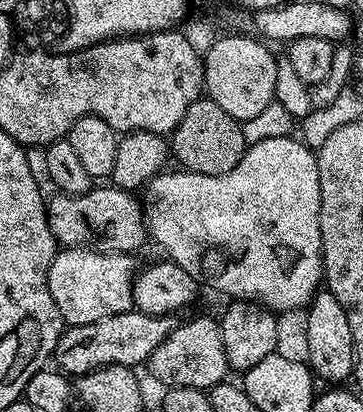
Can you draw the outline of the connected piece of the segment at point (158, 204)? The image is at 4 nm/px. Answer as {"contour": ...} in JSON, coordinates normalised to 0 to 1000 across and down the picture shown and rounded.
{"contour":[[[747,333],[719,342],[697,342],[680,354],[645,415],[623,415],[623,425],[545,425],[515,415],[455,415],[421,430],[391,461],[397,536],[408,546],[408,570],[421,587],[433,585],[455,604],[460,631],[490,638],[501,658],[523,658],[529,675],[554,694],[579,692],[606,711],[620,711],[628,726],[702,731],[730,750],[749,752],[763,765],[793,760],[802,750],[835,752],[857,740],[887,692],[893,670],[893,621],[887,619],[887,561],[882,558],[882,447],[876,444],[876,396],[871,371],[837,345],[802,333]]]}

